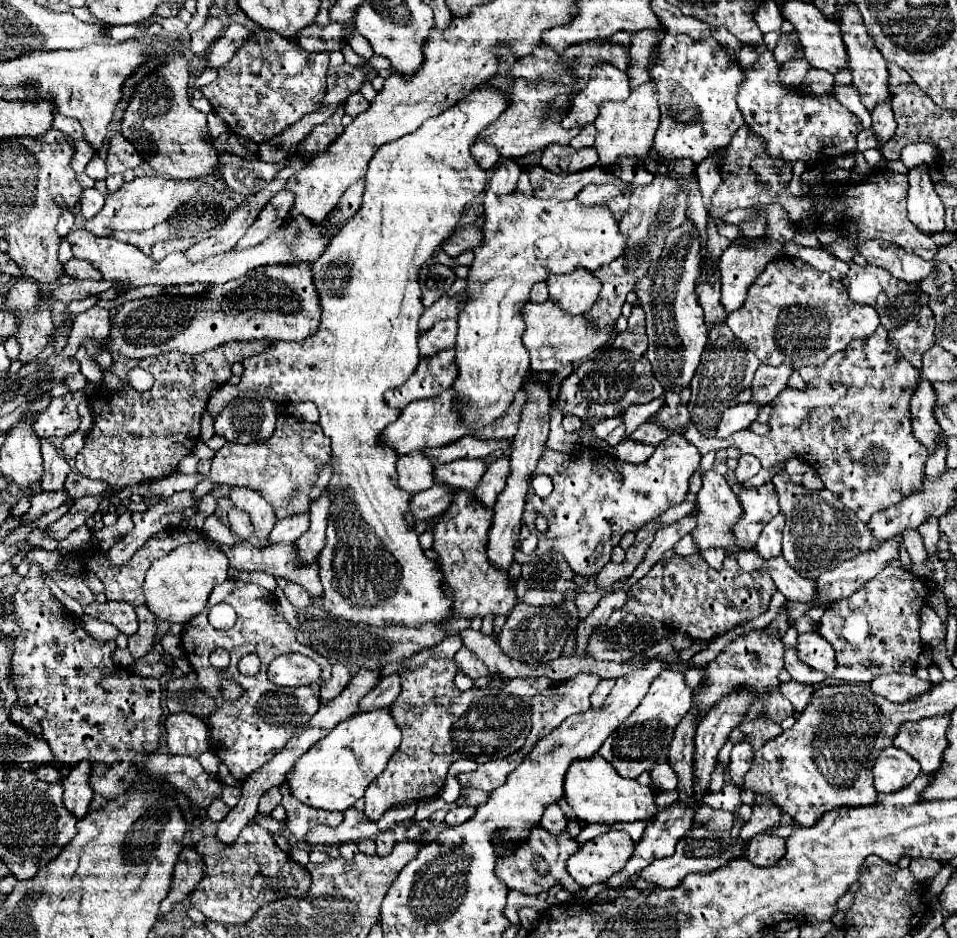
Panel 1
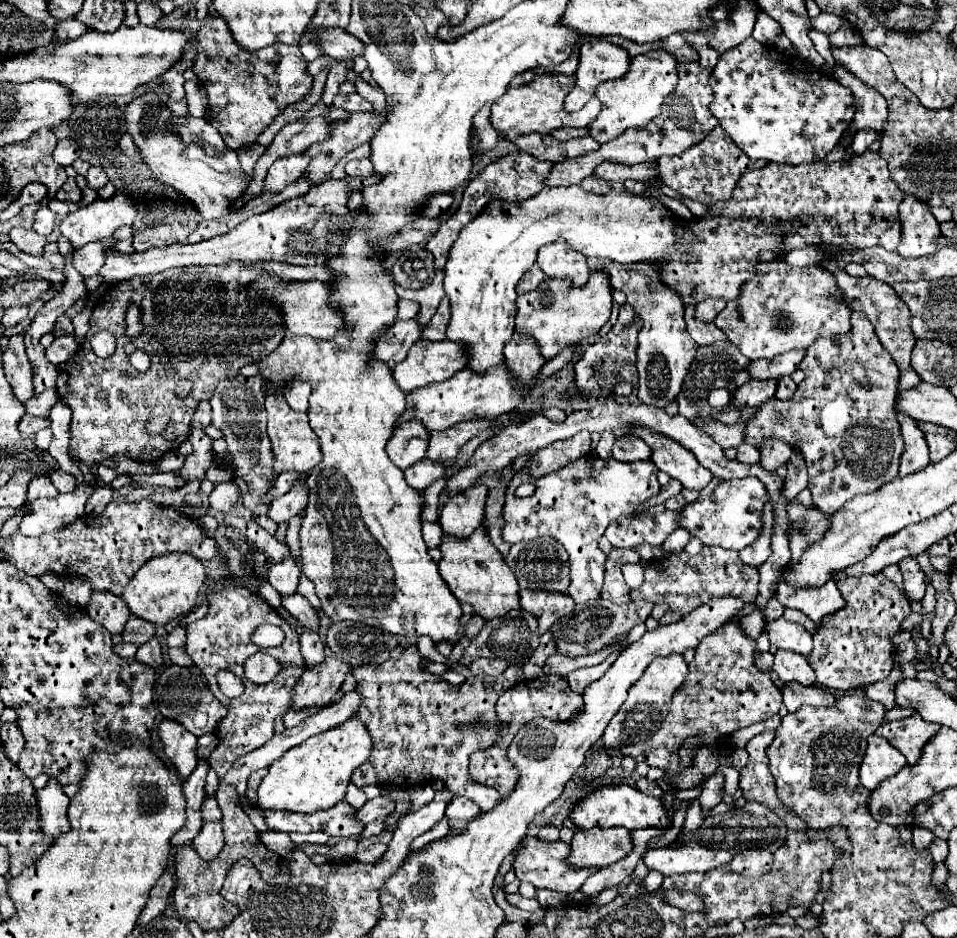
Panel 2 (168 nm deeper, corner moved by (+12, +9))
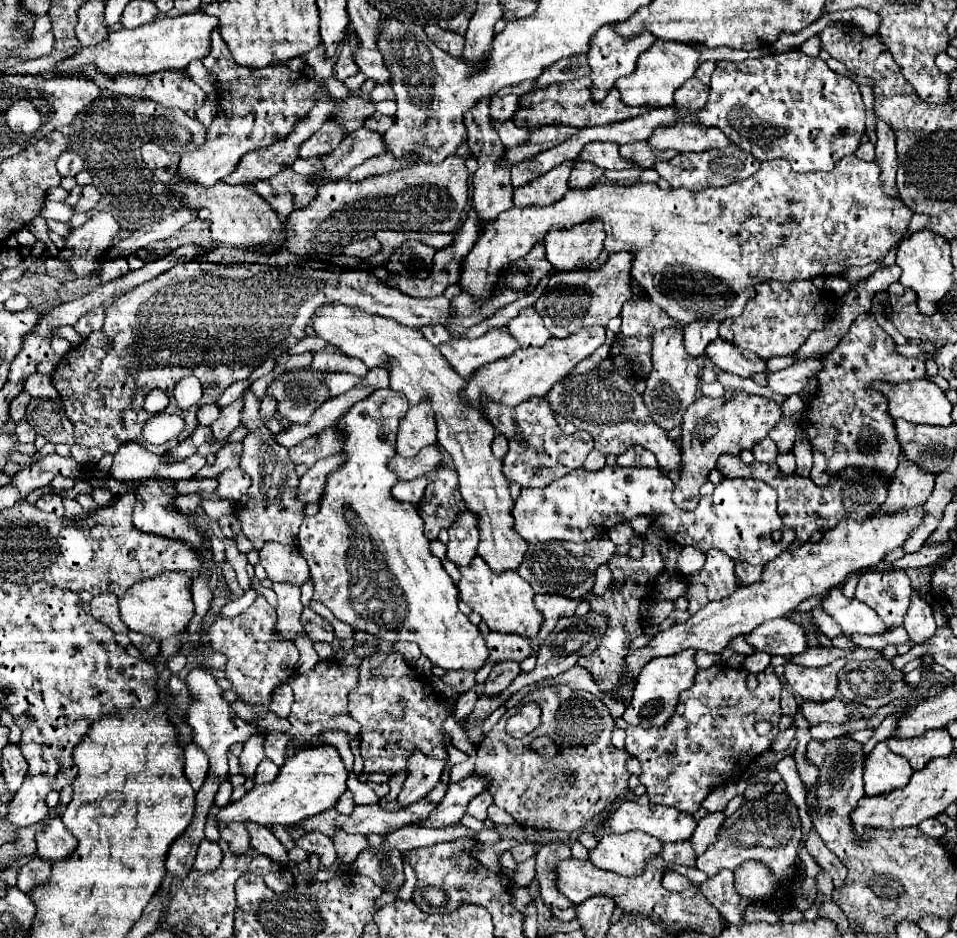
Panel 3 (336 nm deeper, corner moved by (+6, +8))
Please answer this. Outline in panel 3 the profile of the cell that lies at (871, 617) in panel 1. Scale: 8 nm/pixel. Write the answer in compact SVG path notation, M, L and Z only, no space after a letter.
M904 569L866 573L856 587L856 599L872 607L888 627L902 625L910 605L910 593L912 587Z

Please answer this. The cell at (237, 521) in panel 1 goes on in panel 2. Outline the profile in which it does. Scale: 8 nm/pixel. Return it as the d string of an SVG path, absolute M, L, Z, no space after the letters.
M234 480L220 482L220 484L216 484L216 488L210 494L210 508L228 514L234 510L238 500L240 500L240 490L238 490L236 482Z

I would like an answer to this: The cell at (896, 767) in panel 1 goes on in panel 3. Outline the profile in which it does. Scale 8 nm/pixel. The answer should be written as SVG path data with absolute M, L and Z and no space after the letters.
M880 741L864 763L864 789L866 795L880 795L898 787L904 787L910 781L912 767L908 759L896 755Z

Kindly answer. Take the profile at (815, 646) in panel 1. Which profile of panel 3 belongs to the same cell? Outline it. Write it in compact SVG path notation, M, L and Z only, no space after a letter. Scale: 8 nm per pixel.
M786 617L762 623L746 635L746 641L754 645L756 651L768 651L770 655L784 657L794 657L808 649L804 629Z

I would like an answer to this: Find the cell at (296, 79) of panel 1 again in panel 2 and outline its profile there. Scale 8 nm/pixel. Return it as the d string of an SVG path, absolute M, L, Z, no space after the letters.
M208 18L196 34L196 40L206 40L198 50L194 72L204 84L210 100L206 120L220 132L228 150L242 150L252 146L272 120L284 112L292 102L304 98L312 88L312 76L306 72L306 62L300 46L270 46L260 50L260 60L242 48L236 48L234 38L226 30L222 18Z

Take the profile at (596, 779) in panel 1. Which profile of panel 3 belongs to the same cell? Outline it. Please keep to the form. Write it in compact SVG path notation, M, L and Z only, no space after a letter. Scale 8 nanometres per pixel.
M634 801L622 803L604 821L604 825L608 825L608 829L612 829L614 833L644 831L658 837L662 843L686 841L696 829L696 821L692 819L692 815L676 811L674 807L656 807L654 803L638 805Z

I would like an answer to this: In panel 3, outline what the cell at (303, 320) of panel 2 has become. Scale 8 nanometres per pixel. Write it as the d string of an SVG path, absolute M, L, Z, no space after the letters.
M332 301L316 309L310 325L316 337L338 345L346 355L362 359L368 367L378 367L380 363L388 361L390 387L394 391L402 391L408 397L410 405L418 405L424 399L430 401L436 415L438 443L454 459L454 467L460 477L462 499L470 511L480 515L478 555L496 573L516 569L528 549L528 543L514 531L514 519L510 513L514 505L508 489L510 483L508 479L504 479L500 461L492 455L490 449L496 429L492 427L492 423L482 419L478 409L468 407L464 399L460 399L460 389L466 385L466 381L456 375L456 371L448 365L440 351L432 343L428 343L418 329L404 327L392 319L368 315L366 311Z

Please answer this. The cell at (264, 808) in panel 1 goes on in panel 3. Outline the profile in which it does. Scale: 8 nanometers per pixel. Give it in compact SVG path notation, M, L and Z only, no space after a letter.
M264 759L264 761L258 765L256 773L254 773L254 781L256 781L256 783L268 783L268 781L274 781L276 775L278 775L278 767L276 767L270 759Z

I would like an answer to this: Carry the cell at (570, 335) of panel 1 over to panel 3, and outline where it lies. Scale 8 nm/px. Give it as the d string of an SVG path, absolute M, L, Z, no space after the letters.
M614 253L608 257L606 265L598 269L580 271L560 271L550 277L544 293L534 301L536 313L542 315L546 329L552 337L564 339L588 325L608 325L612 317L620 315L622 305L632 297L630 289L630 253Z

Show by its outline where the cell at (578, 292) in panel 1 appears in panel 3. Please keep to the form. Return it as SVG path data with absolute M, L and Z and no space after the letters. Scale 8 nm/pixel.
M582 223L572 229L552 229L544 239L546 259L560 271L578 269L580 265L592 263L600 255L604 237L602 223Z

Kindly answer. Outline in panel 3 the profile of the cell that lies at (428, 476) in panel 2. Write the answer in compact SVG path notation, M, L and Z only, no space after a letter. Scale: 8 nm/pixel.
M416 477L412 481L398 481L392 487L392 497L398 501L408 501L408 503L416 505L422 499L426 485L428 485L428 479L424 479L424 477Z

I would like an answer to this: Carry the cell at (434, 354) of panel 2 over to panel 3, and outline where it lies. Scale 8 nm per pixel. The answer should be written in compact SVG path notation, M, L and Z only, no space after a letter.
M496 327L478 339L452 339L438 349L452 369L462 379L468 379L476 367L512 355L518 349L518 343L512 339L506 327Z

